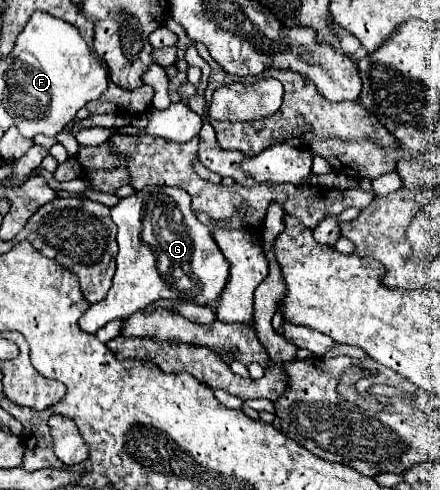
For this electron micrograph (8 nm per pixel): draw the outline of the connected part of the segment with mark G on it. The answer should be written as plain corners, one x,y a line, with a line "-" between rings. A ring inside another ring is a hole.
148,186
140,192
134,192
128,198
120,198
116,206
110,208
112,222
118,226
118,256
116,256
116,276
112,280
112,288
102,302
90,304
84,316
80,318
80,328
88,334
96,334
106,322
122,320
130,314
150,306
156,300
172,300
182,298
192,300
196,304
210,304
216,300
228,280
228,262
220,254
220,248
214,244
210,228
200,224
190,210
190,196
180,188
170,186
-
148,240
156,240
156,256
154,248

